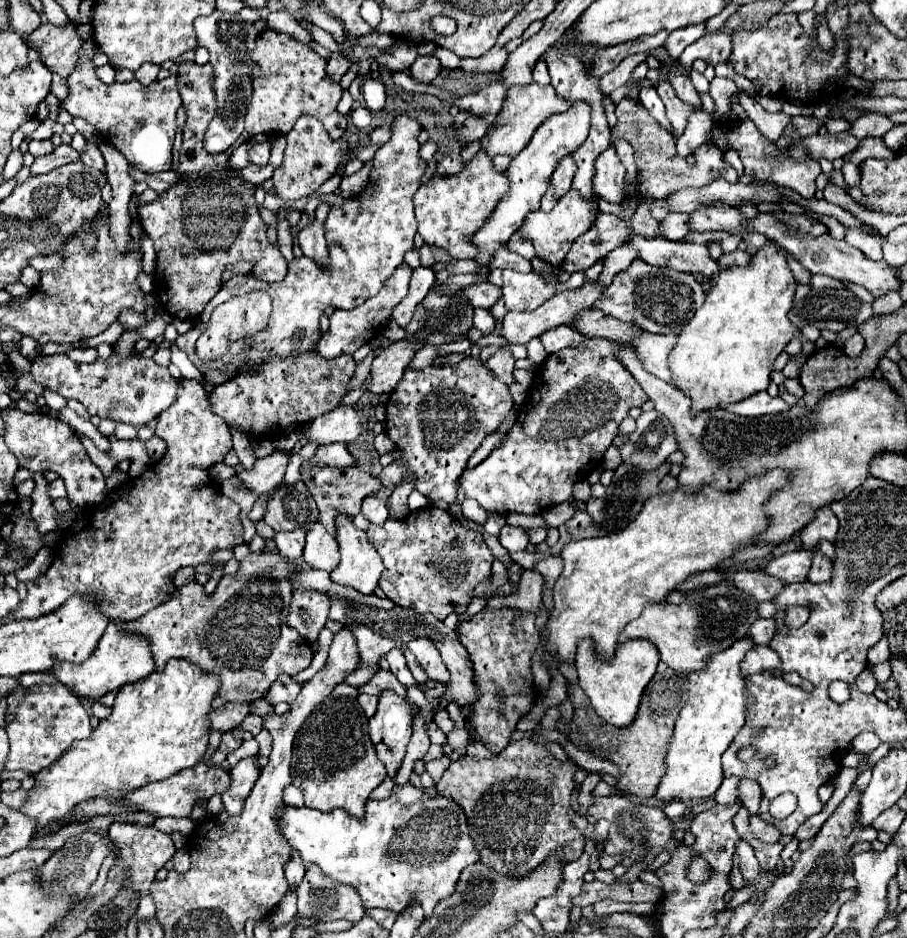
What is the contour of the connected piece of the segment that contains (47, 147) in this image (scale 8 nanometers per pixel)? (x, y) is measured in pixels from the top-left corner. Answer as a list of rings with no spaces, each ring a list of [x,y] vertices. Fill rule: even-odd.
[[[44,139],[44,141],[30,141],[30,143],[28,143],[28,151],[30,151],[34,157],[38,157],[38,155],[48,155],[48,153],[52,153],[54,147],[52,147],[50,139]]]

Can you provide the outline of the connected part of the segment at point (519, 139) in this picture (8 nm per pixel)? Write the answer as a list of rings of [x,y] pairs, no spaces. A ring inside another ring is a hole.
[[[530,83],[526,87],[512,87],[508,91],[506,103],[498,115],[496,125],[486,133],[486,137],[482,137],[482,149],[492,157],[498,153],[506,153],[506,155],[516,155],[518,151],[522,151],[526,147],[526,143],[530,141],[530,137],[534,135],[534,131],[554,113],[562,113],[566,109],[570,109],[572,101],[562,101],[562,97],[558,97],[554,93],[552,85],[544,85],[540,87],[538,83]]]

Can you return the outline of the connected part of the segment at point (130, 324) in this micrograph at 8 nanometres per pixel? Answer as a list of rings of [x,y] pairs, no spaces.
[[[126,309],[126,313],[118,315],[118,323],[124,325],[126,331],[138,329],[138,327],[146,325],[146,315],[144,313],[132,313],[132,309]]]

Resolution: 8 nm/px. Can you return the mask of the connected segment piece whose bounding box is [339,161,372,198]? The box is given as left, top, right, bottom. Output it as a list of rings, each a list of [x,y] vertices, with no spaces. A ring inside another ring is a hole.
[[[372,161],[365,163],[360,171],[350,176],[344,176],[339,185],[341,196],[344,198],[350,198],[359,195],[368,183],[370,169],[372,169]]]

